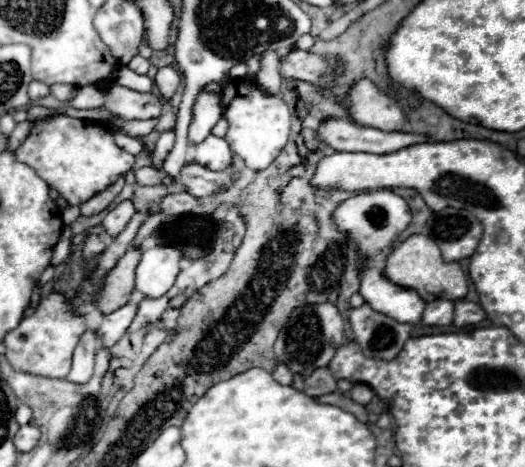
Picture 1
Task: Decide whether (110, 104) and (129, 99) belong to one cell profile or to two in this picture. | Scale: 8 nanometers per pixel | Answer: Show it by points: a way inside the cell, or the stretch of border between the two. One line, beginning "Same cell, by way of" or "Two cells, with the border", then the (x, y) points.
Same cell, by way of (120, 104)

